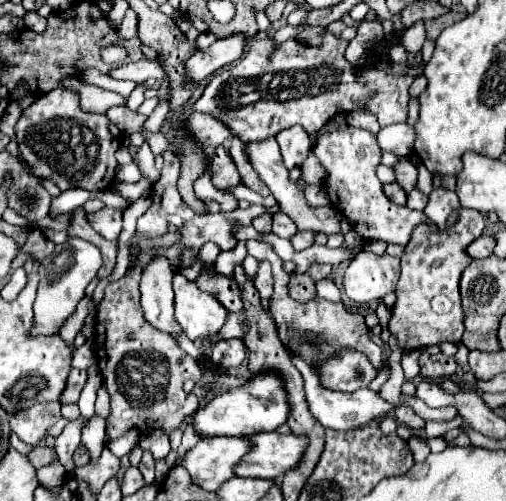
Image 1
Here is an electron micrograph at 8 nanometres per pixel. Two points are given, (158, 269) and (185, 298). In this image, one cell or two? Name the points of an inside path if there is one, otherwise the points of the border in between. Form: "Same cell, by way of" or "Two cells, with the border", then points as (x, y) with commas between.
Two cells, with the border (176, 271), (172, 279), (172, 287), (175, 293), (174, 317), (179, 326), (182, 326), (187, 338), (198, 343)

